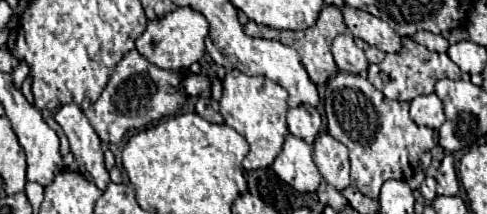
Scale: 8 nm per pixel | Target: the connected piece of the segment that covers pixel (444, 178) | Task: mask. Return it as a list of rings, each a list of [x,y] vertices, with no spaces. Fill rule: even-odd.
[[[446,155],[446,157],[442,159],[440,175],[436,177],[436,181],[438,181],[436,195],[446,195],[446,197],[458,195],[460,183],[458,183],[458,177],[456,177],[456,169],[454,169],[454,159],[452,159],[452,155]]]

